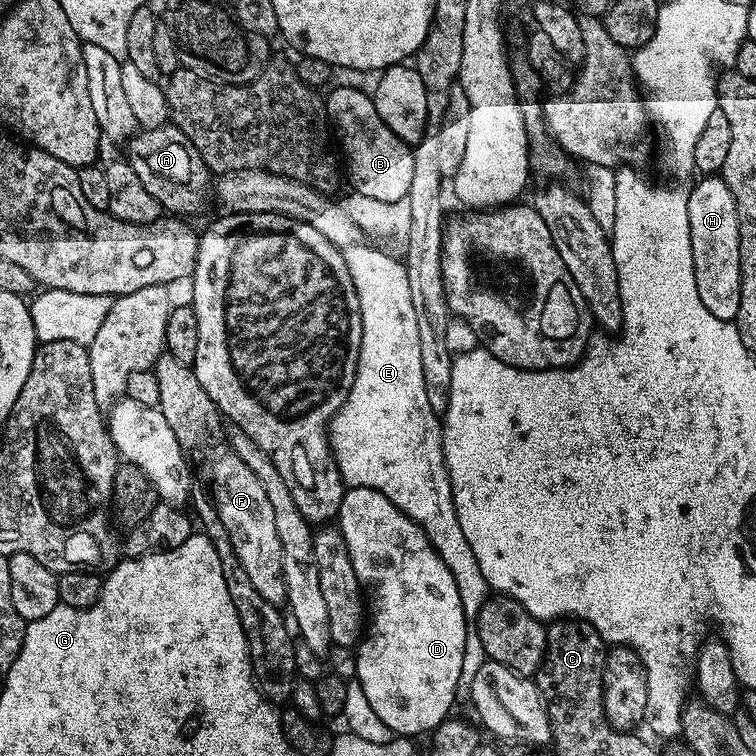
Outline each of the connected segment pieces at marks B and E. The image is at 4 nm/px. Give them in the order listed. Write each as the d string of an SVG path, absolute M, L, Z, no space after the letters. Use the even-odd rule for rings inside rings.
M335 88L327 93L326 107L331 127L342 149L346 180L352 183L351 191L378 198L381 202L398 202L408 198L410 181L414 178L413 149L405 140L398 138L398 134L394 134L382 118L378 118L376 101L369 93L367 96L360 88Z
M366 242L351 244L342 250L346 258L346 266L350 270L352 285L358 294L358 306L362 310L362 346L358 354L358 370L354 378L354 386L350 386L350 394L346 398L346 402L336 411L336 417L332 419L332 423L328 426L328 445L332 448L338 470L348 488L373 488L382 494L386 494L386 498L390 498L390 502L394 502L394 506L398 506L398 510L405 512L424 531L426 538L432 544L432 548L442 558L442 562L446 562L450 574L454 574L454 582L458 586L460 597L464 603L464 616L469 622L472 622L475 621L478 606L488 599L490 589L486 578L482 578L482 569L478 566L478 558L474 558L474 550L470 550L470 542L466 542L466 534L462 534L462 526L458 523L458 514L454 510L452 487L450 486L450 478L444 461L442 420L430 406L430 401L426 398L426 382L422 382L422 349L418 342L418 322L414 315L414 302L410 302L410 282L406 279L406 270L399 259L395 260L394 257L387 256L386 253L379 252L376 248L370 248L366 244Z

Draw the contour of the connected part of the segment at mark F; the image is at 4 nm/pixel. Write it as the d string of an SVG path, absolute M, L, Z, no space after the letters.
M231 450L220 452L212 460L212 489L210 489L212 501L216 506L218 516L222 518L222 523L229 531L231 545L234 552L242 562L242 567L246 570L247 577L250 578L251 585L254 586L267 602L274 605L283 605L286 601L286 582L282 574L282 550L278 542L278 529L274 526L274 510L270 507L270 498L266 498L266 489L262 487L262 482L254 475L254 470L242 462L236 453Z

